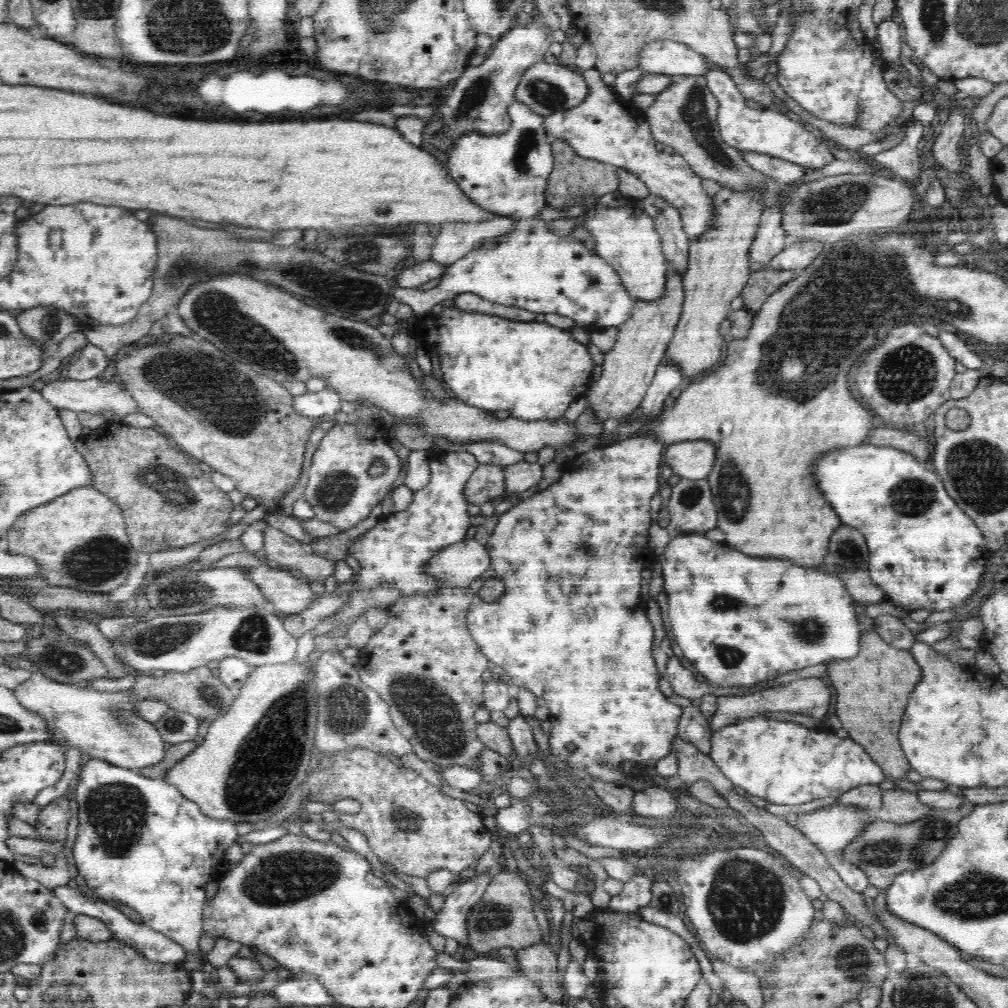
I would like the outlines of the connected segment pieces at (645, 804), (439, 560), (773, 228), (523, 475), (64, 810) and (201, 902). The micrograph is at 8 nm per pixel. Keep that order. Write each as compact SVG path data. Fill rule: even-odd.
M650 787L636 792L632 798L634 814L670 820L676 812L676 798L662 787Z
M464 539L436 552L428 560L424 575L440 581L443 587L466 588L490 568L490 555L484 544Z
M777 205L766 209L761 214L756 238L749 250L751 264L770 262L784 247L789 245L789 239L781 225L782 207Z
M522 459L516 464L505 465L504 486L506 492L521 493L532 486L536 486L542 480L544 468L538 463L528 463Z
M65 796L52 800L38 812L38 824L32 824L43 840L64 842L70 820L70 801Z
M90 759L81 768L81 772L76 784L75 800L78 802L78 820L77 836L72 848L72 856L78 874L84 876L87 884L87 893L93 898L101 901L110 902L112 904L124 903L132 907L134 911L138 911L144 925L161 932L162 934L175 940L180 946L183 946L187 952L196 953L200 950L198 942L203 933L203 910L206 900L206 884L214 877L215 867L224 859L224 853L232 844L236 844L236 838L239 836L236 823L231 820L216 820L208 815L200 812L195 802L184 798L182 794L176 790L175 786L168 784L165 777L155 778L150 776L140 776L138 770L130 768L122 768L115 764L108 763L104 760Z

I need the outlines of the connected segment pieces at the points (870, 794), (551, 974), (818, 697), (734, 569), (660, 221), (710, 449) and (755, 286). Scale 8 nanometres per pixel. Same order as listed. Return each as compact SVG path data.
M861 784L840 794L834 805L842 803L860 807L876 820L882 815L882 794L883 790L877 784Z
M542 941L538 944L517 949L513 961L520 968L520 973L535 982L543 992L543 995L552 1002L559 1003L564 999L563 976L558 972L557 954L552 950L553 943Z
M804 678L803 680L794 680L789 684L766 688L750 695L720 696L717 698L717 709L708 724L710 729L717 731L738 722L738 720L752 719L756 715L770 711L800 713L826 721L828 708L830 708L830 690L825 682L822 682L820 678Z
M703 533L681 534L673 538L666 546L662 560L662 575L664 591L668 599L668 618L672 625L674 640L682 649L682 654L694 668L707 679L707 683L716 684L719 687L748 687L752 688L757 683L764 684L767 681L787 674L789 671L797 671L814 666L815 664L828 663L830 660L850 660L856 657L860 651L860 638L863 634L859 628L860 617L854 610L854 599L850 591L844 587L844 583L838 579L838 575L830 575L818 569L811 569L803 565L797 565L791 560L778 560L778 558L752 558L742 552L730 550L719 542L712 541Z
M654 194L639 201L642 201L645 213L651 216L655 222L655 229L660 235L667 265L672 265L672 269L676 273L684 276L688 269L691 240L684 232L680 213L668 202Z
M691 439L668 446L666 464L682 479L704 479L715 460L715 446L705 439Z
M758 270L751 272L750 278L744 285L741 297L743 308L755 314L762 308L768 296L772 296L782 284L795 280L802 270Z

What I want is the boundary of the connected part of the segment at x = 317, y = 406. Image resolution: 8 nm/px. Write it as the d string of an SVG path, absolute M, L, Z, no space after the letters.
M324 389L320 392L306 391L304 394L293 396L292 409L296 413L310 417L335 415L341 410L340 395L336 389Z

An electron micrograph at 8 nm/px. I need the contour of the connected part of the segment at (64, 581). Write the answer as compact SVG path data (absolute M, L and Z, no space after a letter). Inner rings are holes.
M90 486L74 488L36 507L36 510L32 509L32 512L24 512L8 530L4 545L10 554L19 554L39 564L41 568L39 577L47 580L50 586L110 594L126 582L132 566L136 564L138 553L131 545L122 512L118 510L118 506L108 496Z

